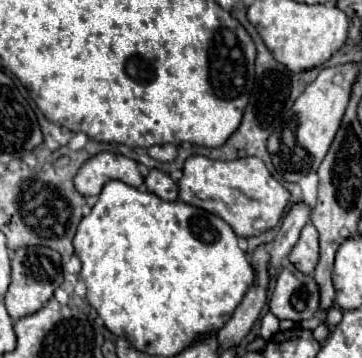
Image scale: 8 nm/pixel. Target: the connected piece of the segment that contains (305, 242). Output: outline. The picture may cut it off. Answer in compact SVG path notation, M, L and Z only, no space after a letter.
M307 224L303 228L299 242L293 246L289 254L289 260L295 264L299 272L313 274L315 264L319 260L319 238L317 238L317 230L313 224Z

